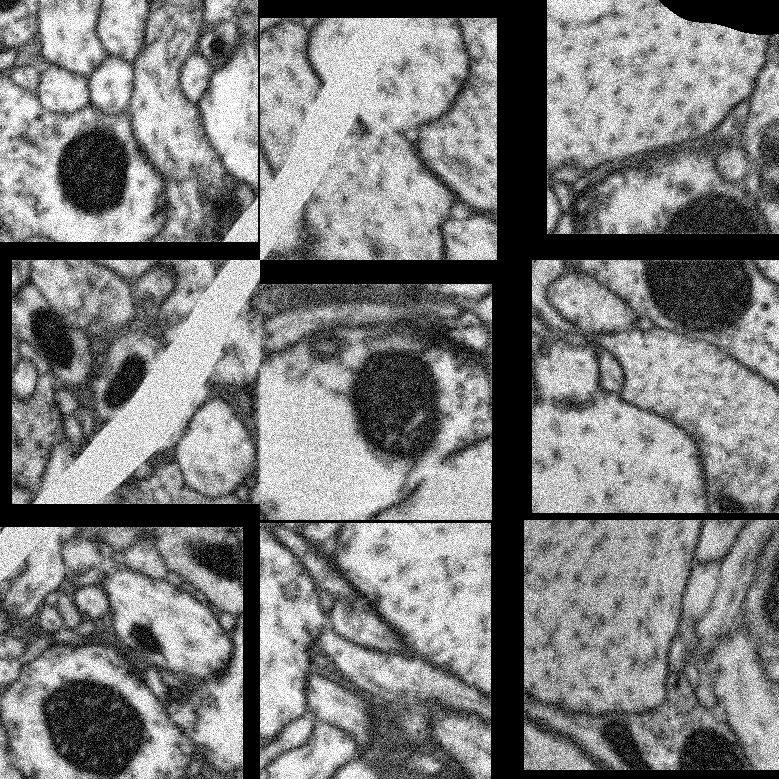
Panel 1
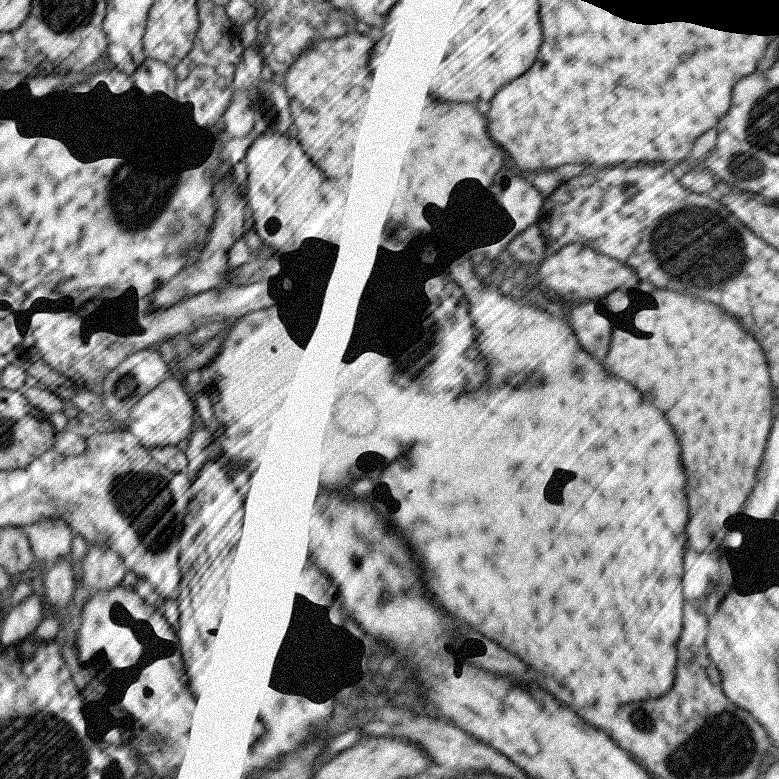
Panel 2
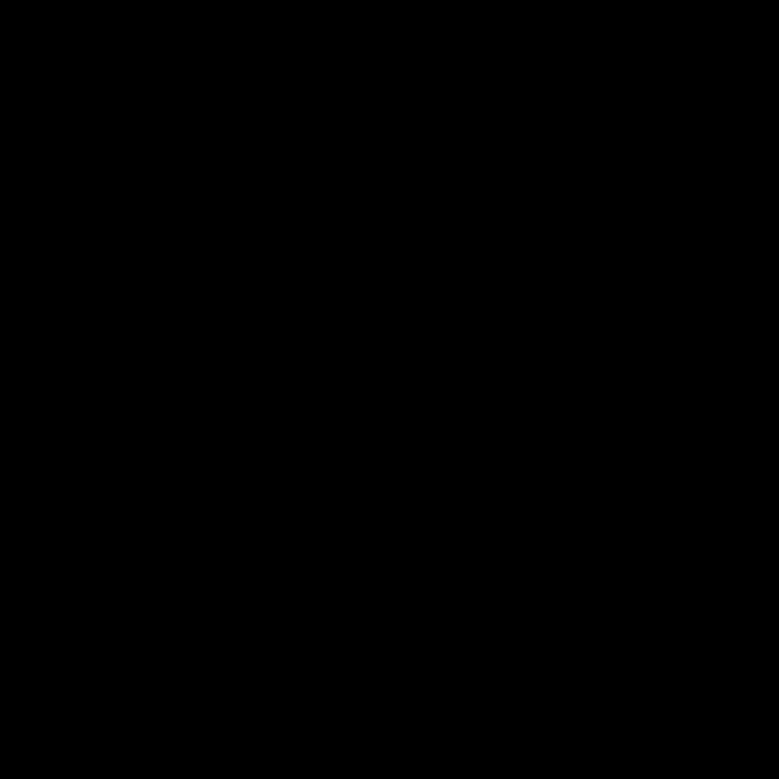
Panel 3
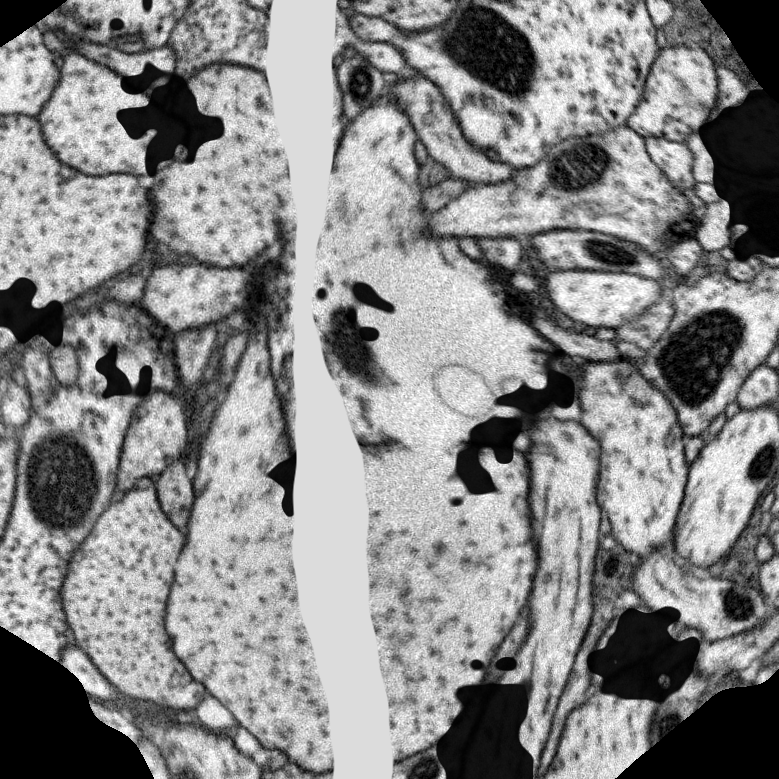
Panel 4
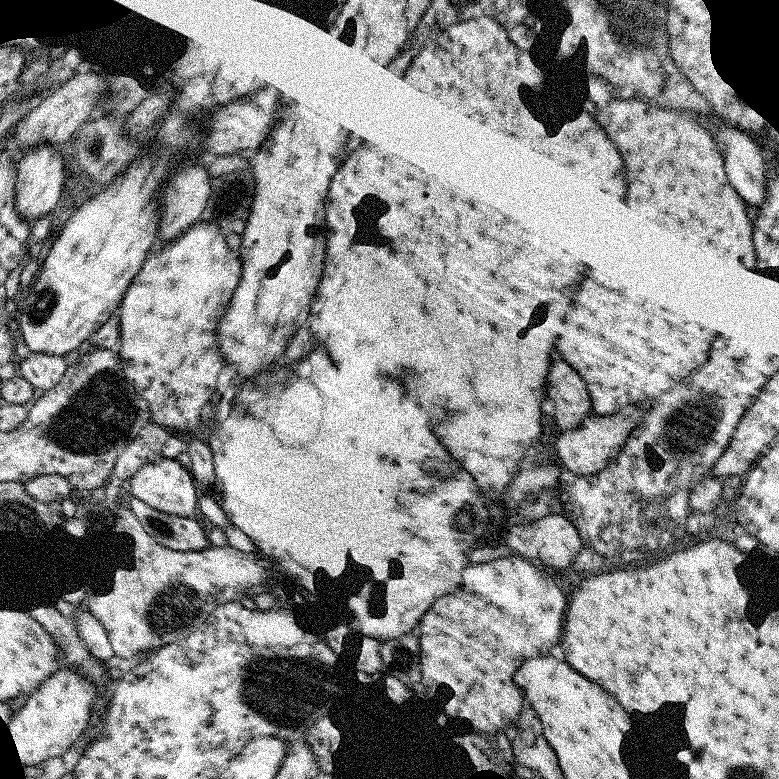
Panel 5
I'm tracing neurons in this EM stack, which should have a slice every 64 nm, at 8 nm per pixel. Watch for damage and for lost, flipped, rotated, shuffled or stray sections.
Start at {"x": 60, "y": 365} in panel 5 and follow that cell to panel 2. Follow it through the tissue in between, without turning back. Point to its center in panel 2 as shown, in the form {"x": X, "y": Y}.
{"x": 101, "y": 571}

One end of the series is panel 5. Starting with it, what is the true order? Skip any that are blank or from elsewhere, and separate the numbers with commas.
5, 4, 2, 1

